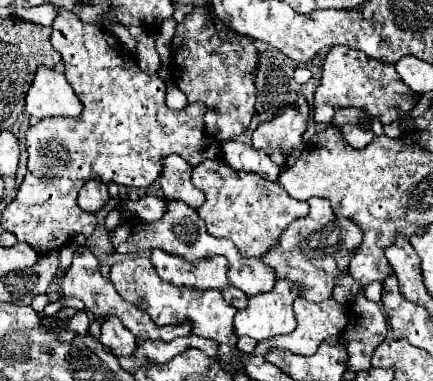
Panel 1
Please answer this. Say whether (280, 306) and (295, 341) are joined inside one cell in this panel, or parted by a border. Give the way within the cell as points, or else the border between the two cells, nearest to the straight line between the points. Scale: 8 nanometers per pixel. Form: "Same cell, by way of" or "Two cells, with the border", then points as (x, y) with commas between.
Two cells, with the border (256, 343), (295, 331), (297, 319), (293, 304), (300, 297)

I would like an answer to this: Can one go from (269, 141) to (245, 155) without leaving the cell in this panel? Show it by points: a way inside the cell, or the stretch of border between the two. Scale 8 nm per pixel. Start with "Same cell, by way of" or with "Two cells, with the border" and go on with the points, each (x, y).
Two cells, with the border (252, 145), (257, 150), (264, 150), (264, 153), (267, 154), (267, 156), (271, 158), (271, 160), (276, 165), (279, 165), (282, 169)

